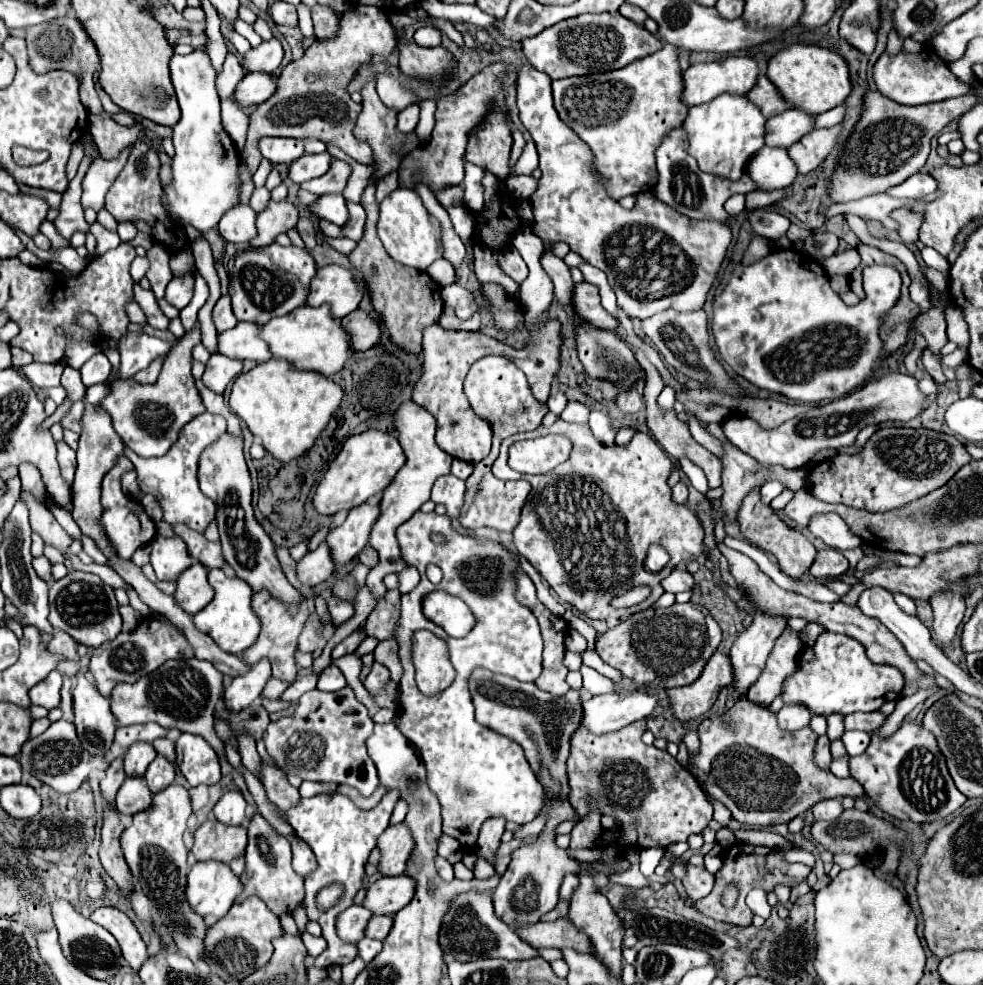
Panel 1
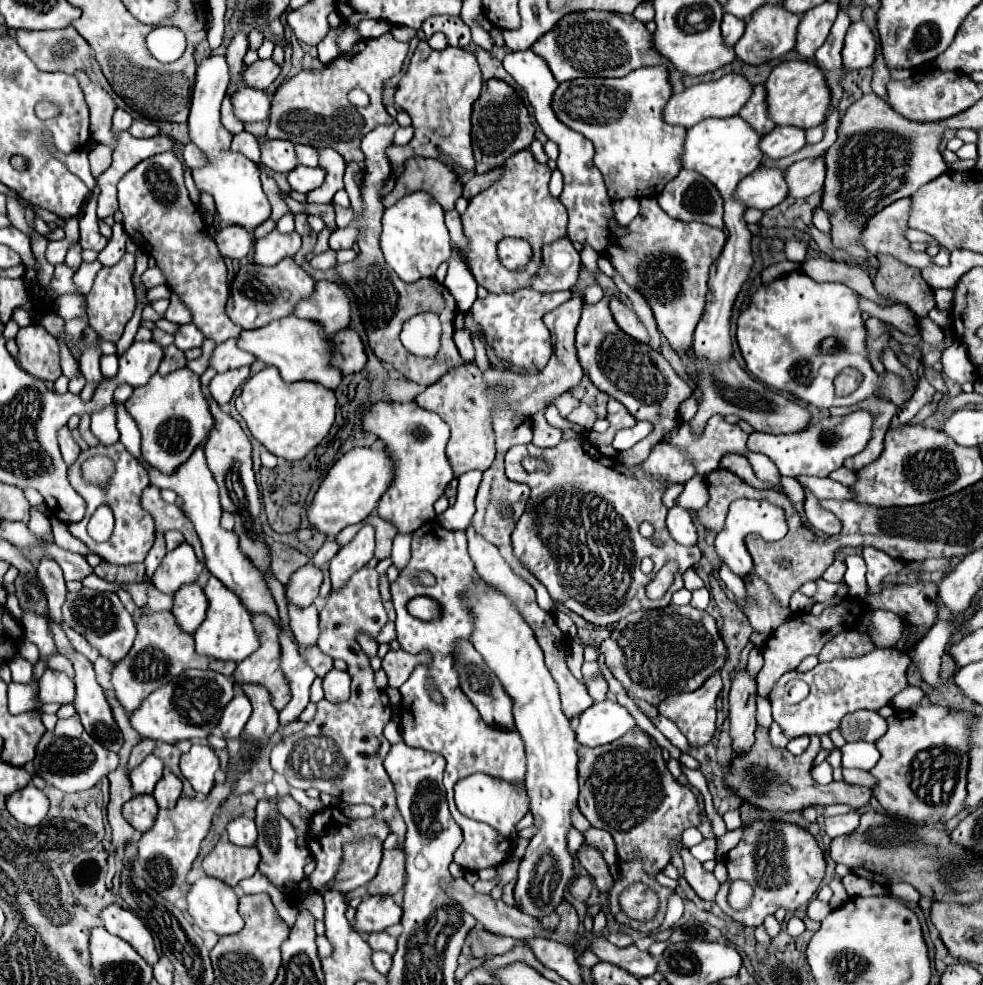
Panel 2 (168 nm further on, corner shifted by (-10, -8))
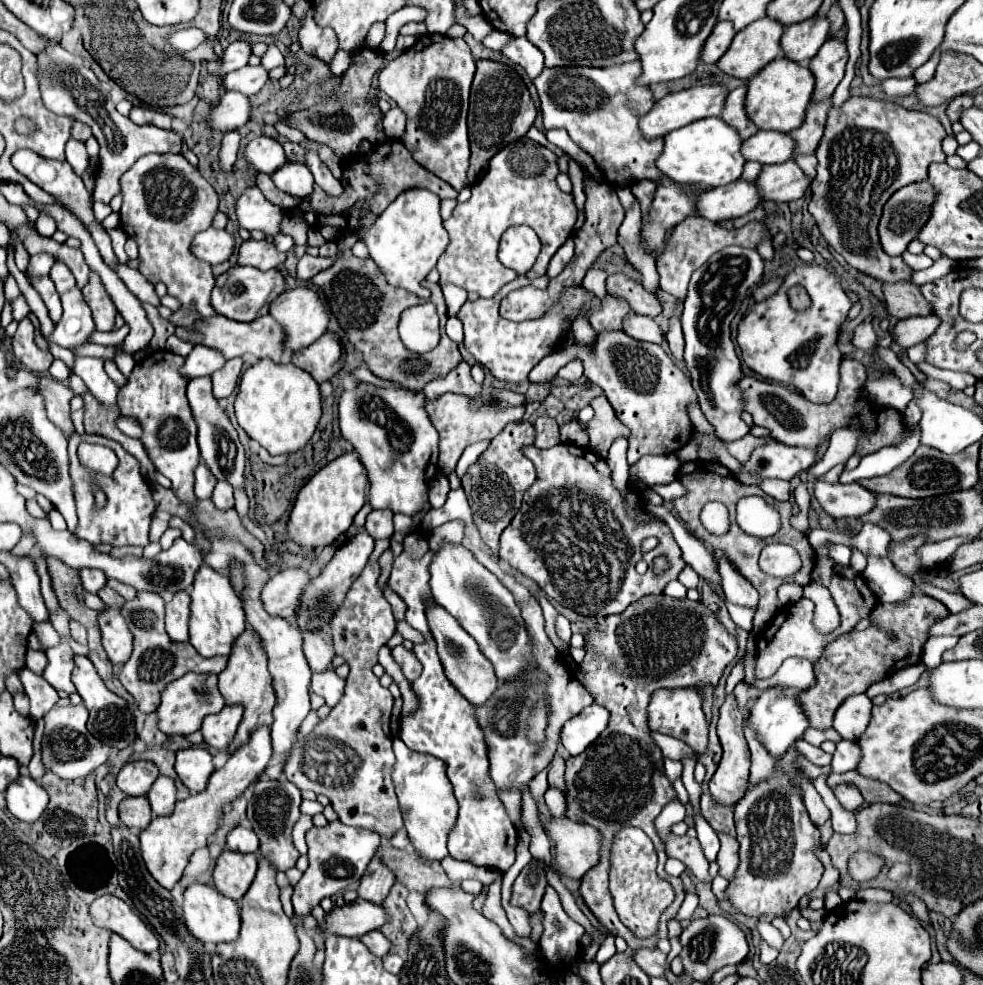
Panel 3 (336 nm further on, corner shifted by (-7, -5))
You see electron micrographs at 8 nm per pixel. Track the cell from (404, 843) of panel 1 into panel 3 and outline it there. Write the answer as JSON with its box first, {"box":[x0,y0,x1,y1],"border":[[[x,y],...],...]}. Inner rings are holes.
{"box":[358,858,396,904],"border":[[[372,858],[366,874],[360,880],[358,898],[374,904],[382,904],[394,882],[396,882],[394,874],[380,862],[380,858]]]}

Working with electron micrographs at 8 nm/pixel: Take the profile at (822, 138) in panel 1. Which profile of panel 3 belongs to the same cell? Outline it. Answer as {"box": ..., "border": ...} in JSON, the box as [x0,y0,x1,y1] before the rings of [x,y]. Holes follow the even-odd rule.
{"box":[754,160,810,202],"border":[[[794,160],[762,166],[762,172],[754,180],[754,184],[758,184],[762,200],[766,202],[792,202],[802,198],[810,188],[810,180]]]}

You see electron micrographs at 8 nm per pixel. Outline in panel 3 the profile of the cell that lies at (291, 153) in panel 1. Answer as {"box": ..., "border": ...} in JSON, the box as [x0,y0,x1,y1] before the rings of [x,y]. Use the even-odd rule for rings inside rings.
{"box":[244,136,286,174],"border":[[[258,136],[246,146],[244,158],[256,172],[266,172],[266,174],[272,174],[274,170],[286,164],[284,148],[276,140],[266,136]]]}

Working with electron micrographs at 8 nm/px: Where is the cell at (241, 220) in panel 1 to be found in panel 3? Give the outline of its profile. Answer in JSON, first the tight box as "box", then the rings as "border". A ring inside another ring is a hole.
{"box":[190,228,234,264],"border":[[[208,228],[194,236],[194,242],[190,242],[190,252],[202,262],[220,264],[234,252],[234,236],[226,230]]]}

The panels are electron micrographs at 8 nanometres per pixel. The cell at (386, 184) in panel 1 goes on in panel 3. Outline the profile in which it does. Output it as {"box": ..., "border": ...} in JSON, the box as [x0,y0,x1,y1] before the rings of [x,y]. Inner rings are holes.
{"box":[380,34,476,192],"border":[[[424,34],[418,42],[390,60],[380,76],[380,90],[386,92],[406,114],[408,126],[402,136],[404,146],[426,170],[448,182],[456,192],[468,186],[466,170],[470,160],[468,140],[468,94],[476,66],[464,38]]]}

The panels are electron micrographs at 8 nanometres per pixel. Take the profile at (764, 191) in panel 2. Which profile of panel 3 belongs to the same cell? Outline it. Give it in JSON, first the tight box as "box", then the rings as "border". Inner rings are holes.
{"box":[696,182,760,222],"border":[[[732,182],[726,186],[710,188],[696,200],[696,214],[712,222],[724,222],[748,214],[760,202],[754,182]]]}

